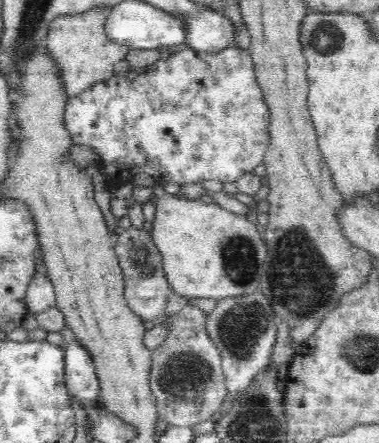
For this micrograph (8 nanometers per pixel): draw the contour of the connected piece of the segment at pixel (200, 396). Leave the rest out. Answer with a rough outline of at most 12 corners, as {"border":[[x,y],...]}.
{"border":[[208,314],[167,316],[152,350],[158,418],[193,427],[227,396]]}

